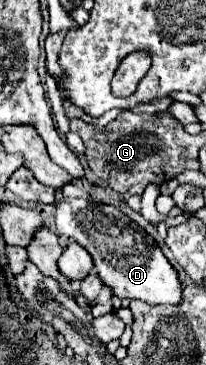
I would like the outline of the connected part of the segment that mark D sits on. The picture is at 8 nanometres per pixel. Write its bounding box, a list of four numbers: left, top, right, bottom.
[56,183,182,305]

